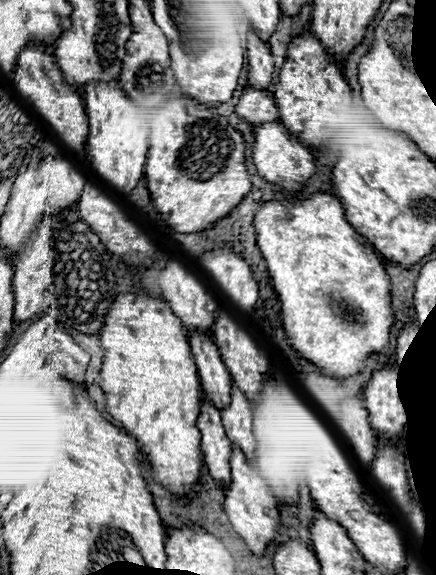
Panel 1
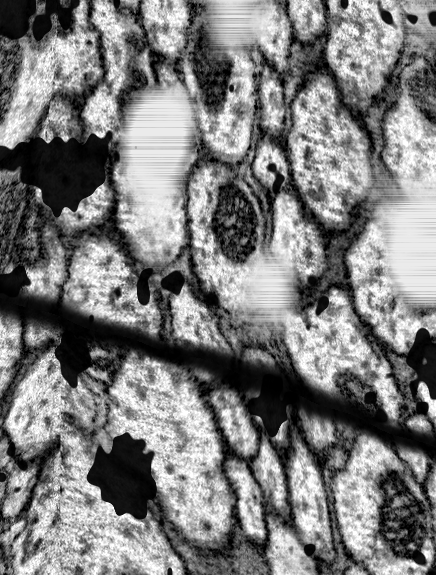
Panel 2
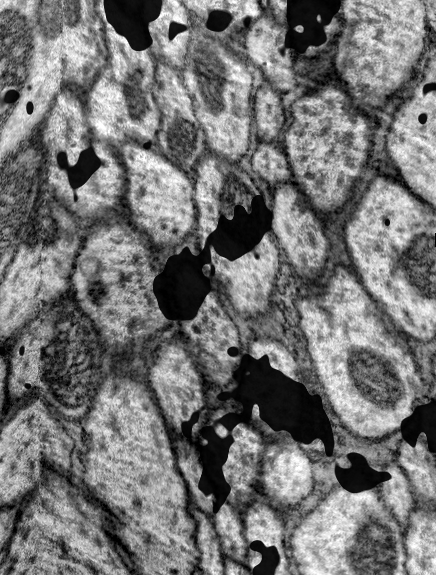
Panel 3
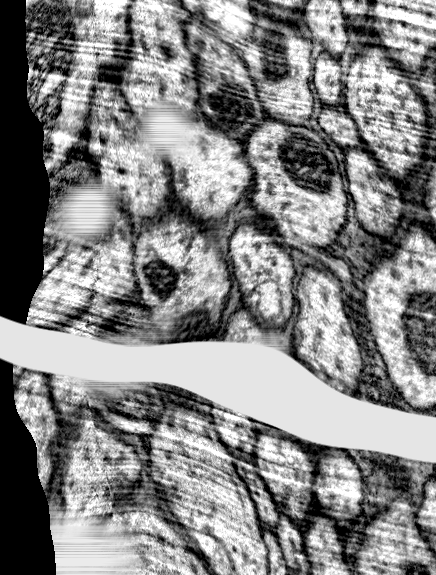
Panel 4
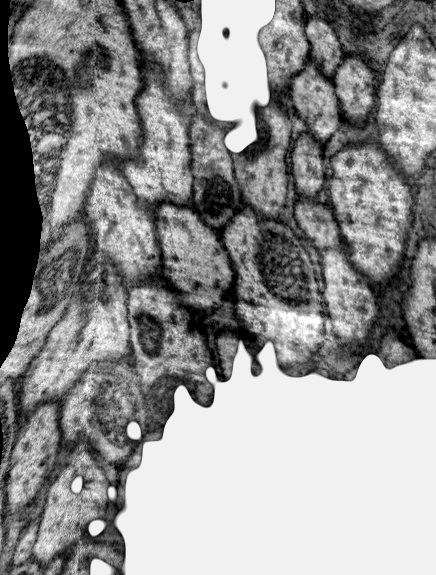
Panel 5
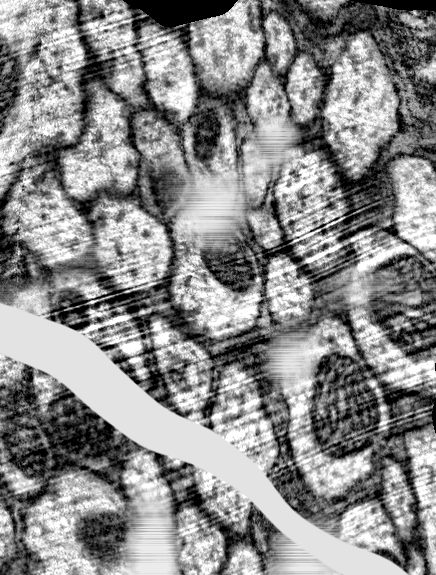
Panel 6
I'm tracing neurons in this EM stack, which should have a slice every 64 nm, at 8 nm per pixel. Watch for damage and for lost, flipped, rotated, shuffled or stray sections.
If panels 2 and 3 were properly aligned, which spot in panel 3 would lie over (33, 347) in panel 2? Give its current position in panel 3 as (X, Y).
(14, 395)

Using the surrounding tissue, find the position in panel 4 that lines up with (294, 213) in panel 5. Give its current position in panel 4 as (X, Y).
(319, 125)

